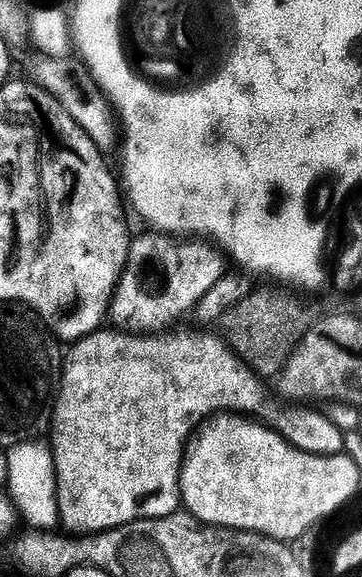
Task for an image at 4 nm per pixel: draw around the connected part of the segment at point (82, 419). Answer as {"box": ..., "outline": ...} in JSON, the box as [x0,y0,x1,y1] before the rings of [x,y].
{"box":[53,329,345,536],"outline":[[[100,329],[95,334],[88,335],[86,339],[78,340],[72,346],[75,348],[72,349],[71,356],[68,359],[66,356],[65,366],[61,371],[61,386],[57,391],[57,402],[53,407],[53,436],[55,435],[53,454],[55,458],[55,475],[58,479],[59,523],[63,527],[64,525],[67,526],[68,529],[66,530],[68,532],[74,533],[76,536],[93,535],[142,519],[167,519],[170,515],[176,514],[181,507],[179,476],[183,469],[183,461],[189,446],[189,440],[196,434],[200,424],[220,413],[255,413],[251,411],[259,411],[263,407],[264,417],[262,416],[262,418],[268,424],[277,425],[283,438],[288,443],[292,443],[297,449],[301,449],[310,455],[344,454],[343,439],[345,439],[345,432],[333,423],[330,414],[324,413],[322,415],[319,411],[310,411],[307,408],[310,406],[307,405],[291,405],[295,407],[287,407],[283,411],[282,405],[277,400],[267,399],[267,391],[263,388],[264,380],[239,358],[218,334],[215,334],[215,336],[206,335],[203,331],[183,331],[180,335],[167,335],[171,333],[124,333],[118,329],[107,330]]]}

